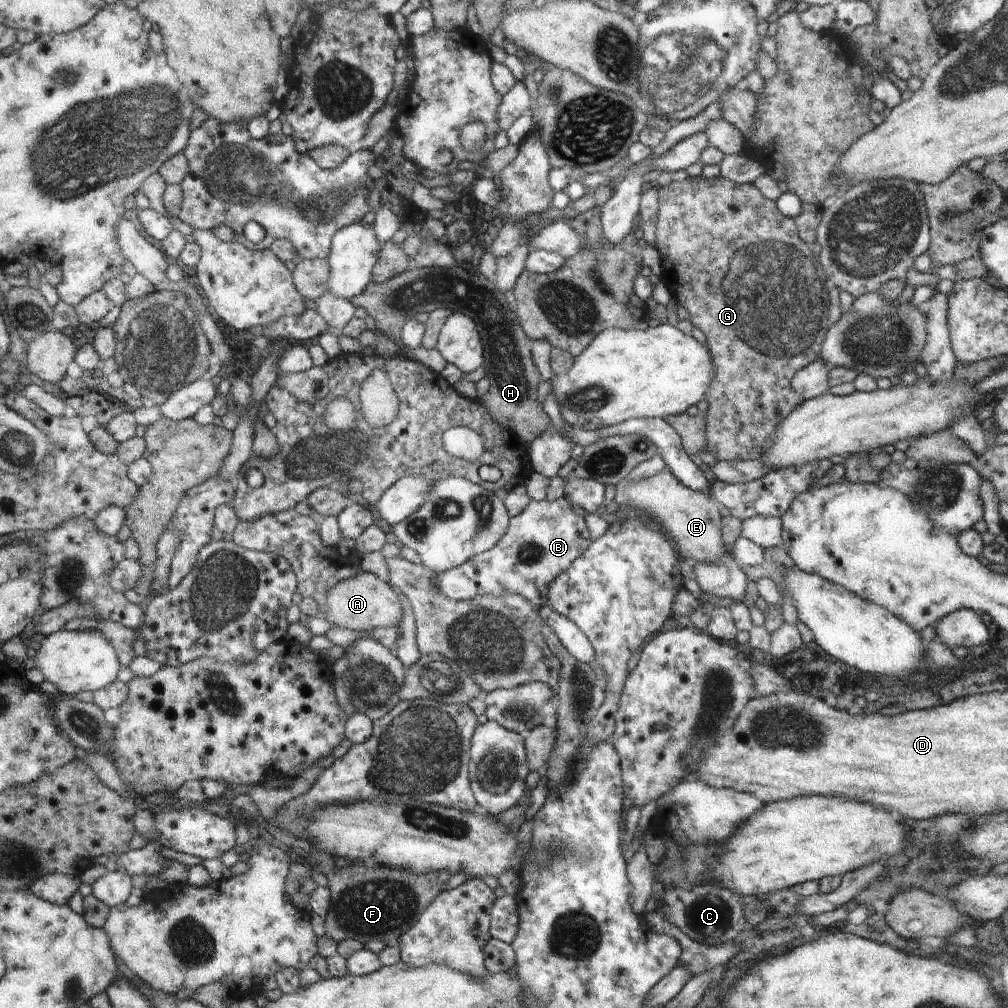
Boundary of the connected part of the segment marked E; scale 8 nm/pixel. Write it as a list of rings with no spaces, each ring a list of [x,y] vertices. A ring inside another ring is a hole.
[[[668,469],[645,480],[623,481],[616,486],[616,502],[634,508],[645,518],[658,520],[677,540],[682,558],[691,563],[720,563],[727,552],[716,499],[682,484]]]

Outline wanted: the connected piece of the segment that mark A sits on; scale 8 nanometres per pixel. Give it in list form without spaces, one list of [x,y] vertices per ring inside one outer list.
[[[360,571],[352,578],[341,581],[328,590],[326,595],[325,618],[332,626],[367,631],[373,628],[386,628],[400,624],[404,609],[398,592],[389,583],[380,580],[371,572]]]

